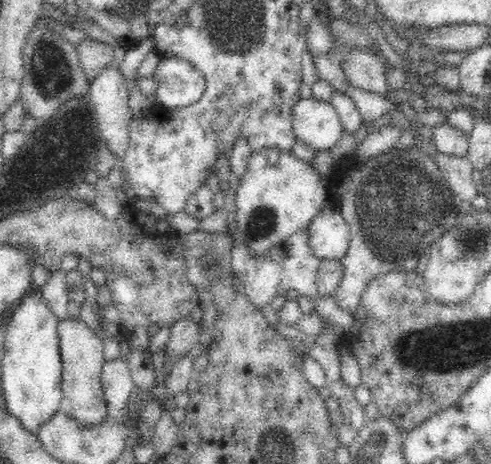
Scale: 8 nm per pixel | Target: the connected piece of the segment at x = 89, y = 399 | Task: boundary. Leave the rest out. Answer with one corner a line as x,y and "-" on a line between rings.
64,314
56,326
58,338
58,356
60,356
60,390
62,402
58,412
72,416
80,424
102,424
108,416
108,404
104,400
100,384
100,366
104,358
104,338
98,336
84,320
76,320

